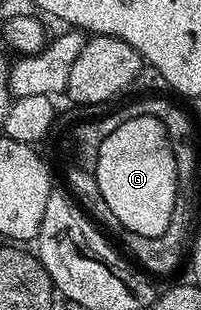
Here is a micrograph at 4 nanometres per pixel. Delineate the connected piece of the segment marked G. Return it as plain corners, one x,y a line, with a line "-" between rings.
137,114
121,119
118,130
114,130
102,142
94,161
94,171
98,190
106,198
106,206
118,218
124,232
133,232
139,236
161,236
172,221
176,205
176,177
178,175
178,157
172,152
172,140
168,136
168,127
158,118

